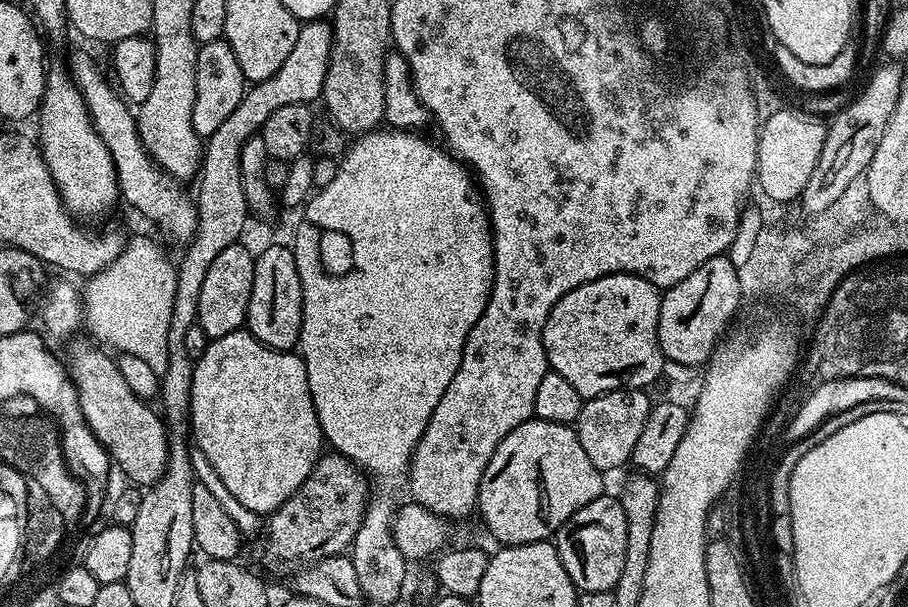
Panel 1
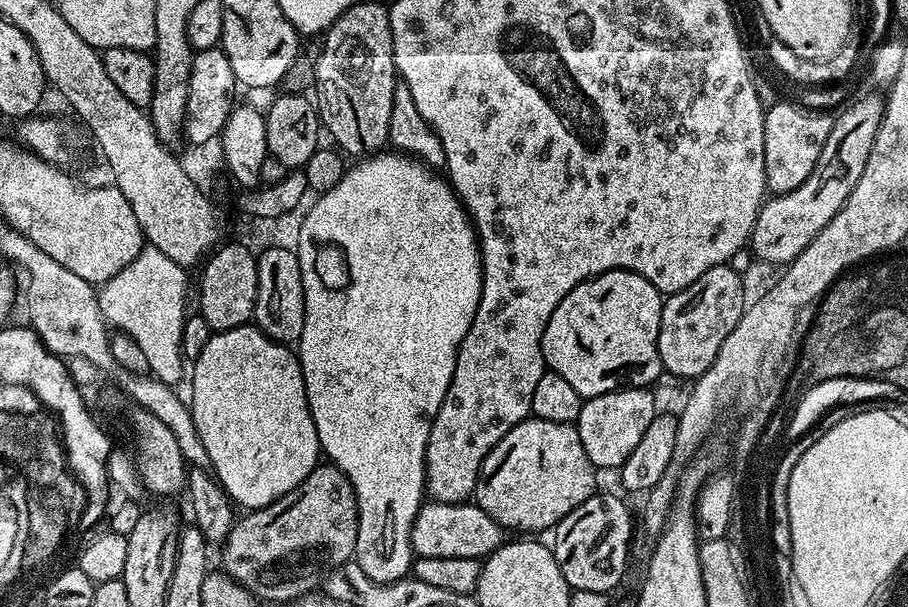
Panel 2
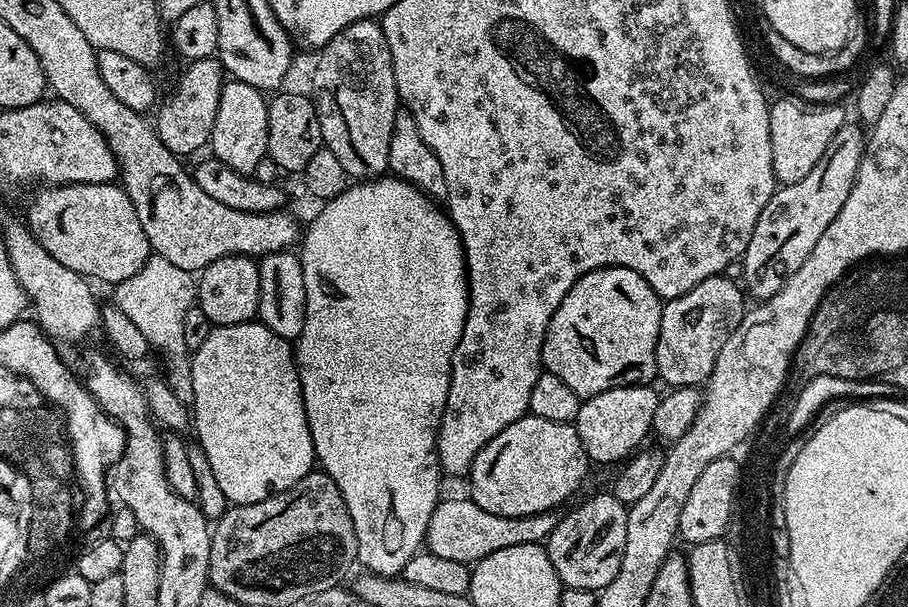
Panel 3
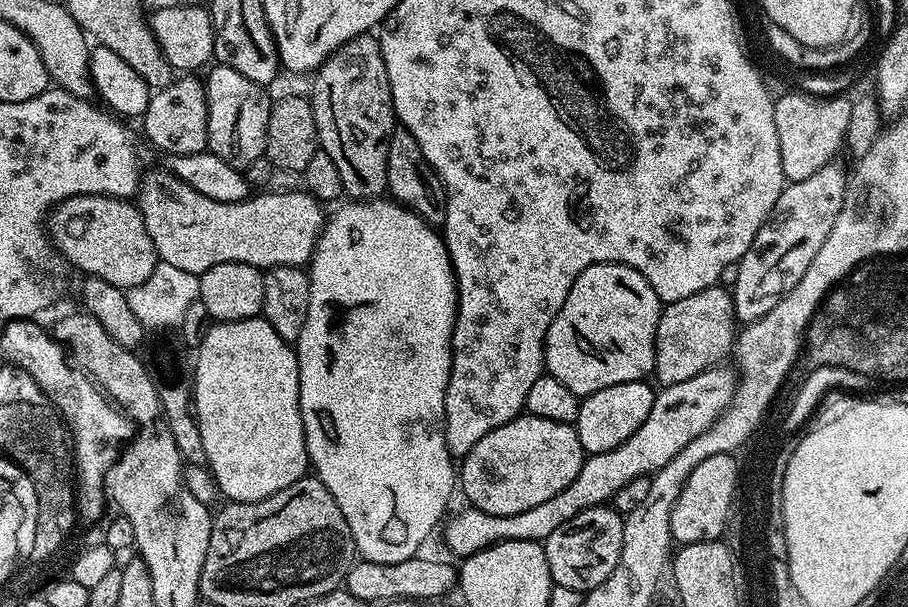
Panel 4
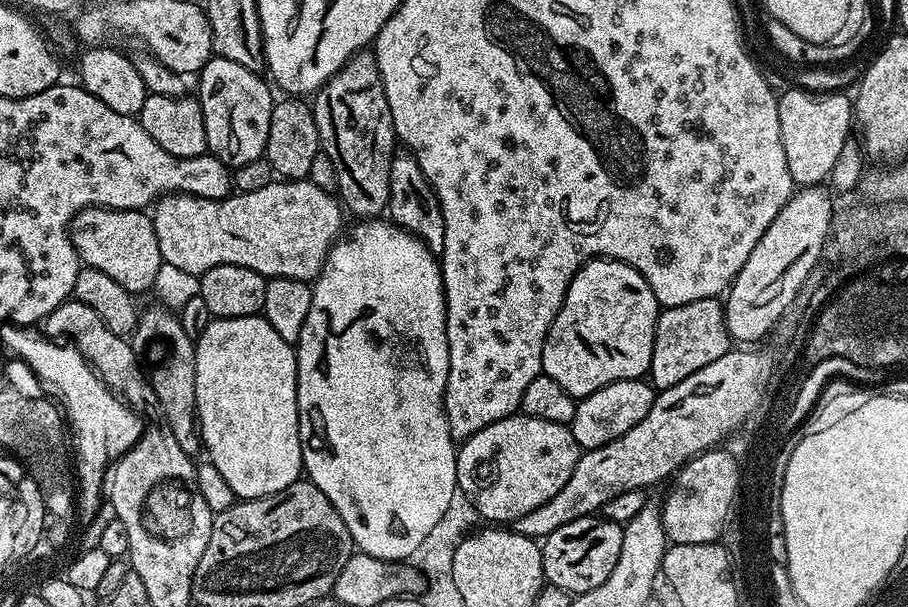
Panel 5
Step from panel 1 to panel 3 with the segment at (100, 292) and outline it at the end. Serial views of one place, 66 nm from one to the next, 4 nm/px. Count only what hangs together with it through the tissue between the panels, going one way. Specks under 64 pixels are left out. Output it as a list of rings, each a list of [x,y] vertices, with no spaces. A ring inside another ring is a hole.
[[[153,254],[148,257],[142,270],[114,288],[114,303],[129,315],[134,326],[145,335],[149,347],[162,352],[166,364],[164,378],[178,400],[189,408],[193,404],[194,384],[191,353],[183,341],[183,319],[186,318],[186,310],[195,305],[196,286],[193,273],[181,270],[172,262],[167,262],[166,258]]]

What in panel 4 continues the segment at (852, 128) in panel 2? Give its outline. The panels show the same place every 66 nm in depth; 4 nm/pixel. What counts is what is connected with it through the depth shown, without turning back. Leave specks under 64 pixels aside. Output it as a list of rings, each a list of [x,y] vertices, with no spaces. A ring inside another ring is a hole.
[[[840,162],[822,166],[818,174],[810,174],[797,184],[789,183],[782,190],[778,202],[774,202],[774,210],[766,218],[766,222],[754,234],[754,242],[750,242],[750,250],[738,264],[738,278],[731,285],[730,291],[737,321],[741,325],[753,324],[770,314],[774,306],[806,274],[810,262],[814,262],[814,254],[822,250],[822,242],[826,242],[826,234],[834,230],[834,222],[844,205],[848,189],[849,173],[844,172]]]

